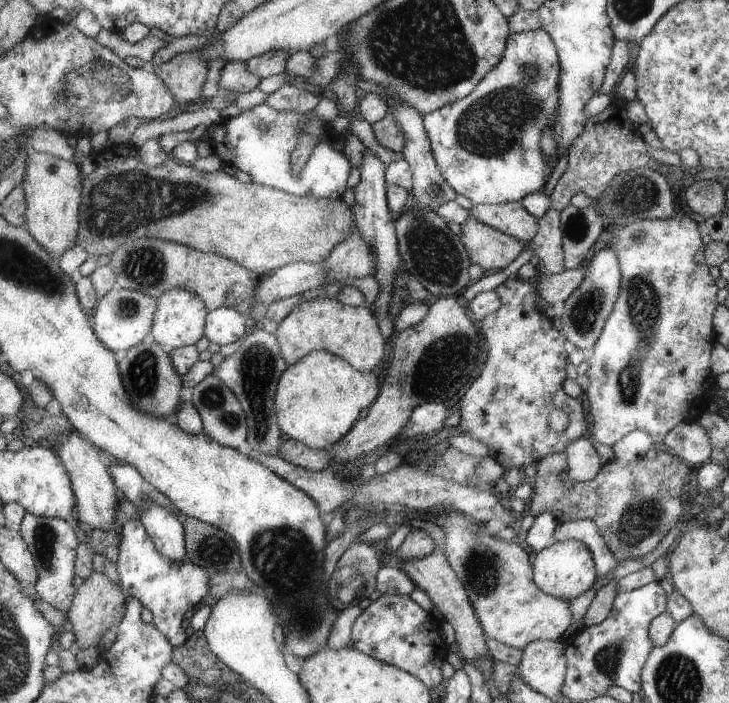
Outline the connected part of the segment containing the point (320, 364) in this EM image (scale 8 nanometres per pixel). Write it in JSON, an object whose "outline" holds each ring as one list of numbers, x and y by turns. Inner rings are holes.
{"outline":[[317,351,295,365,289,365,279,382,274,399,279,426,290,439,314,450,331,450,361,419,363,408,371,407,381,386,375,374,356,370,345,359]]}

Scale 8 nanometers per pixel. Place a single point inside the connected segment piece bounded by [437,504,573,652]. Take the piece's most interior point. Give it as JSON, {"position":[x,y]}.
{"position":[498,576]}

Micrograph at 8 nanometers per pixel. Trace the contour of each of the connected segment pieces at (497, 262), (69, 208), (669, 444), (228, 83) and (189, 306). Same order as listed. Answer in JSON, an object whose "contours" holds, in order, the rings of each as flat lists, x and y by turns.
{"contours":[[[469,218,467,224,463,224,461,228,460,238,469,252,469,258,472,258,474,264,482,267,485,273,507,268,519,258,527,245,475,218]],[[31,151,27,176,21,185,27,200,26,225,39,246,43,246,53,258,60,259,69,248,78,244,83,180,80,167,75,162,45,152]],[[697,421,681,422,679,426,675,426,665,438,663,448,697,468,707,464,713,452,707,428]],[[228,62,220,72,218,88,222,93,246,93,255,90,261,82,245,62]],[[183,286,171,287,165,294,161,294,157,298,157,313,152,330,153,339,161,344,161,347,169,354,175,348,197,344,203,336,205,337,209,314,209,308,199,294,195,294,193,290,187,290]]]}

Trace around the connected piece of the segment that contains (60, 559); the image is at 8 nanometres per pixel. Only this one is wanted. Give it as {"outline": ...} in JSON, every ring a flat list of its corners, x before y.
{"outline":[[27,513,19,532,31,553,35,555,35,561,39,568,39,582,35,585,38,597,47,600,61,612,67,614,73,606,73,600,77,593,75,588,77,546,81,544,74,522,61,518,47,518,32,513]]}

